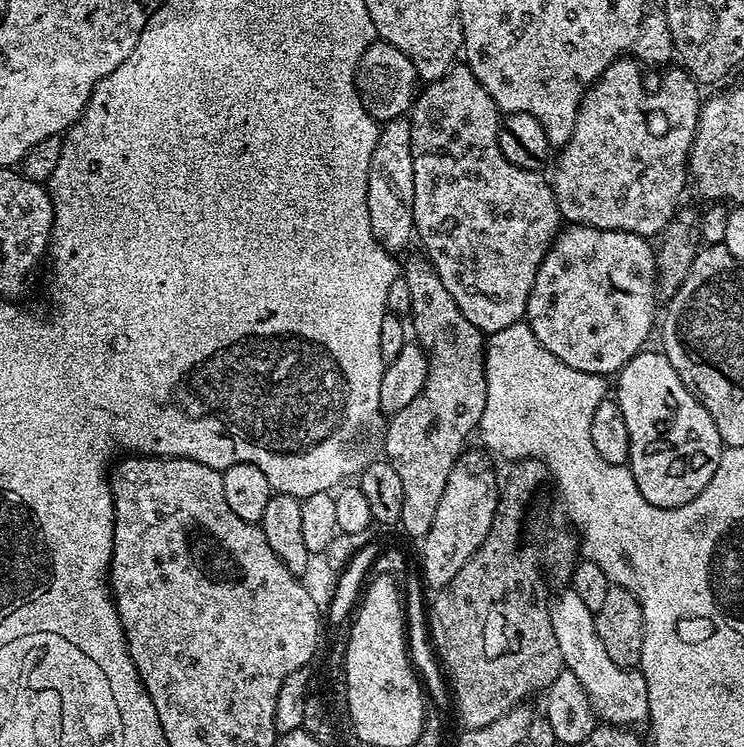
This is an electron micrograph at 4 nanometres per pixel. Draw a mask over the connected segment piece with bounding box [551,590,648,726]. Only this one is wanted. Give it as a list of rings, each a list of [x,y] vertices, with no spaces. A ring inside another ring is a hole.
[[[564,590],[557,600],[555,597],[551,601],[551,605],[554,638],[558,638],[564,667],[574,674],[574,678],[578,678],[578,682],[582,682],[597,717],[605,724],[643,725],[648,719],[648,691],[643,674],[636,668],[618,666],[610,659],[606,646],[602,646],[598,638],[595,615],[586,610],[578,594]]]

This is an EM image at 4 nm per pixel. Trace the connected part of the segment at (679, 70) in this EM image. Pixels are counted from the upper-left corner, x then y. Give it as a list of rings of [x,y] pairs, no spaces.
[[[621,58],[606,66],[580,104],[574,134],[559,149],[556,173],[550,176],[550,183],[560,215],[569,225],[587,224],[589,228],[656,238],[677,215],[676,203],[684,192],[684,183],[687,185],[690,180],[688,156],[700,121],[701,89],[683,67],[675,66],[667,69],[669,72],[653,92],[647,92],[639,67],[632,58]]]

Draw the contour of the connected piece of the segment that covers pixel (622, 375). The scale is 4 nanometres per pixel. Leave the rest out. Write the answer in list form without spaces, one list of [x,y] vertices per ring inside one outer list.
[[[641,350],[626,366],[621,368],[615,377],[614,399],[622,410],[622,418],[626,418],[626,430],[630,430],[630,454],[628,459],[632,477],[646,502],[659,508],[677,508],[702,494],[714,478],[714,470],[720,465],[722,441],[718,434],[718,426],[714,426],[714,418],[694,399],[690,390],[678,378],[674,366],[665,358],[663,351],[648,352]]]

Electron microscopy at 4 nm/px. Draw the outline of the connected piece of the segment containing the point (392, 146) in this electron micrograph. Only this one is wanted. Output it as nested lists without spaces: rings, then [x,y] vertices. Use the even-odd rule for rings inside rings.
[[[407,115],[385,123],[378,134],[378,142],[374,142],[374,154],[370,154],[370,170],[368,171],[368,185],[366,186],[366,206],[370,214],[370,226],[374,238],[389,252],[399,253],[399,248],[408,244],[408,239],[413,239],[414,225],[412,211],[414,210],[414,158],[410,146],[411,119]]]

